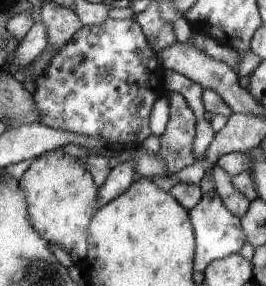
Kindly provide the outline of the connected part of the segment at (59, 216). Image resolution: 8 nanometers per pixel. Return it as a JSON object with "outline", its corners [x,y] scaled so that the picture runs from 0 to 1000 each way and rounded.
{"outline":[[[222,514],[132,549],[79,615],[75,643],[98,685],[117,790],[154,832],[192,843],[192,853],[229,853],[259,874],[278,927],[308,927],[335,888],[338,783],[380,734],[380,664],[327,573],[293,549],[237,531]]]}

